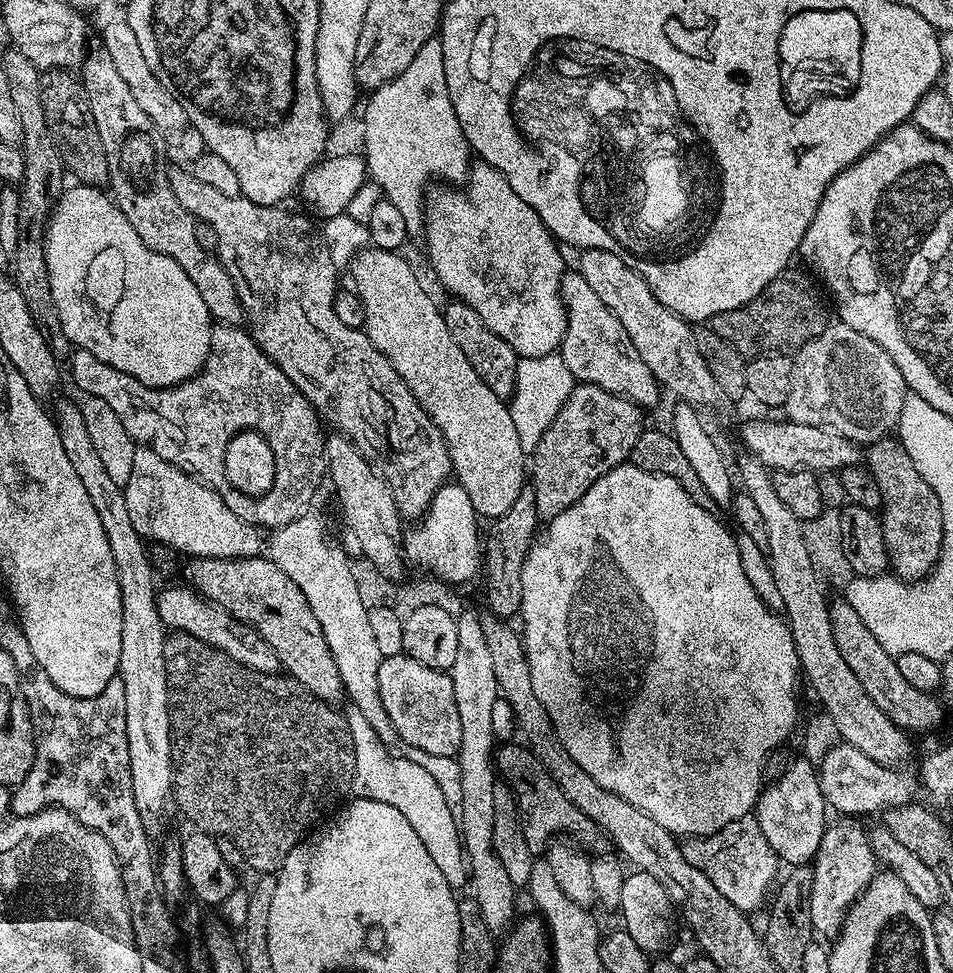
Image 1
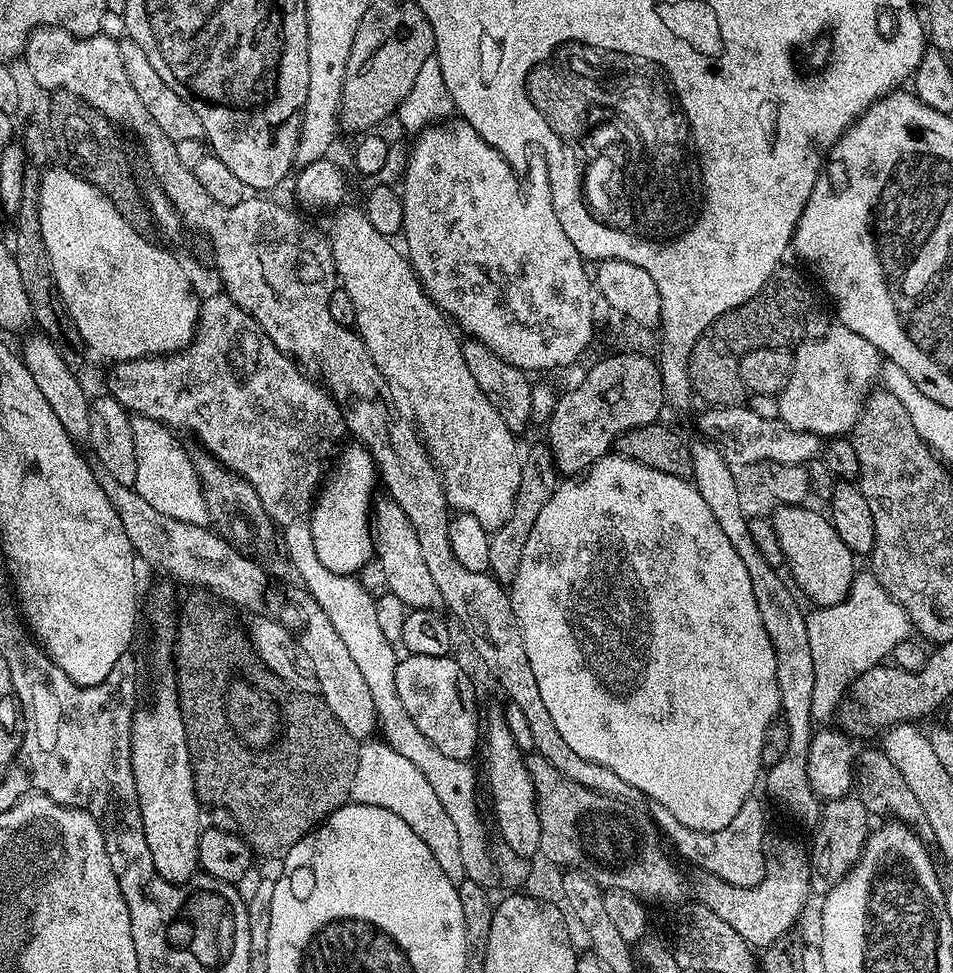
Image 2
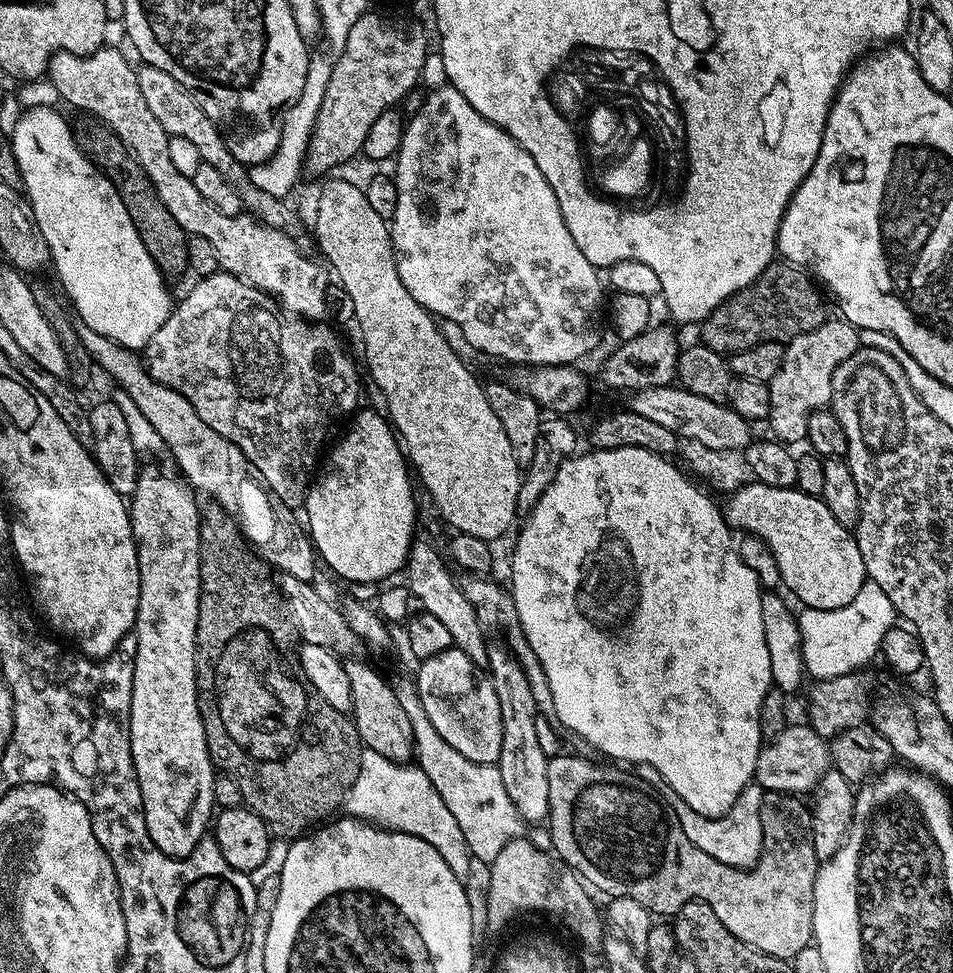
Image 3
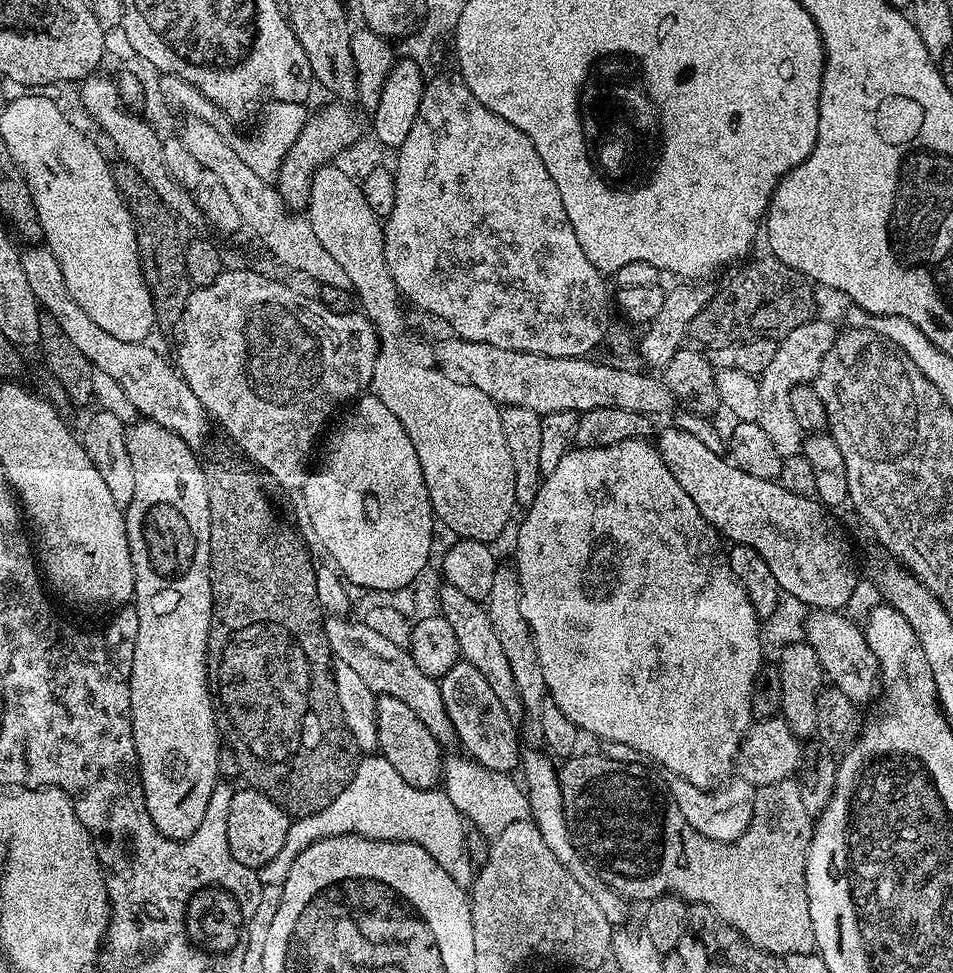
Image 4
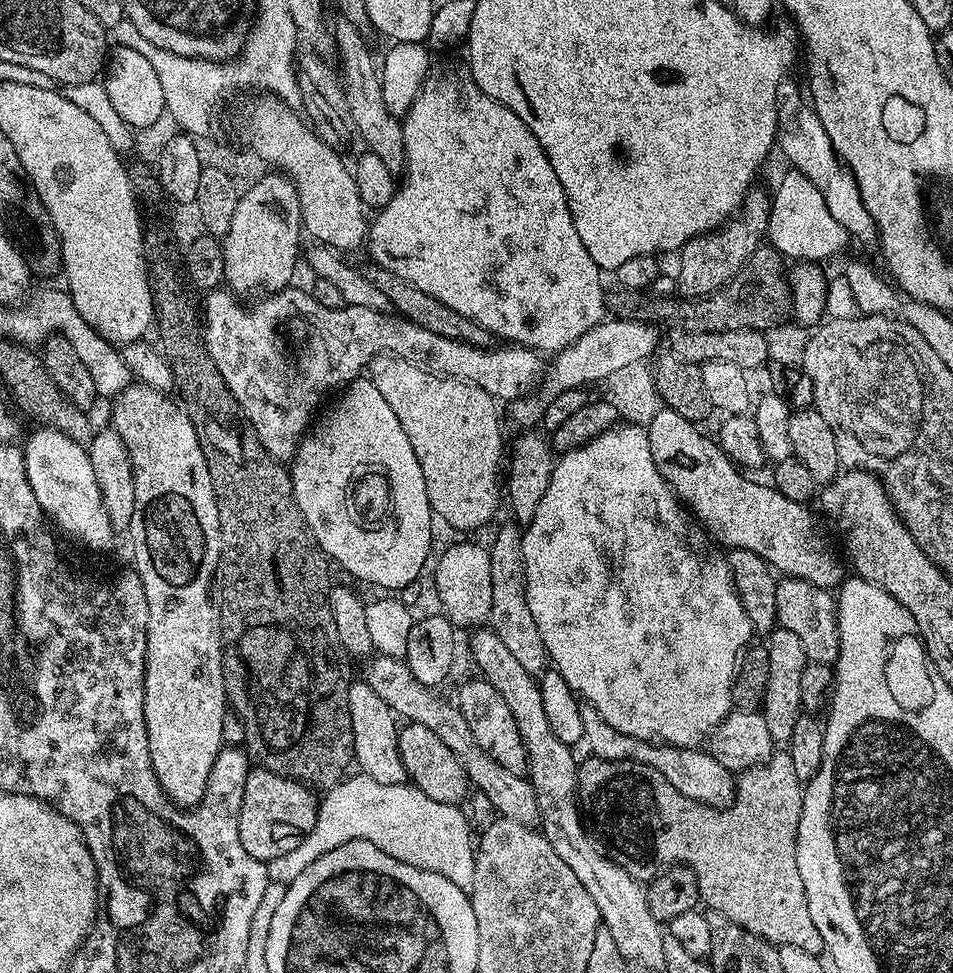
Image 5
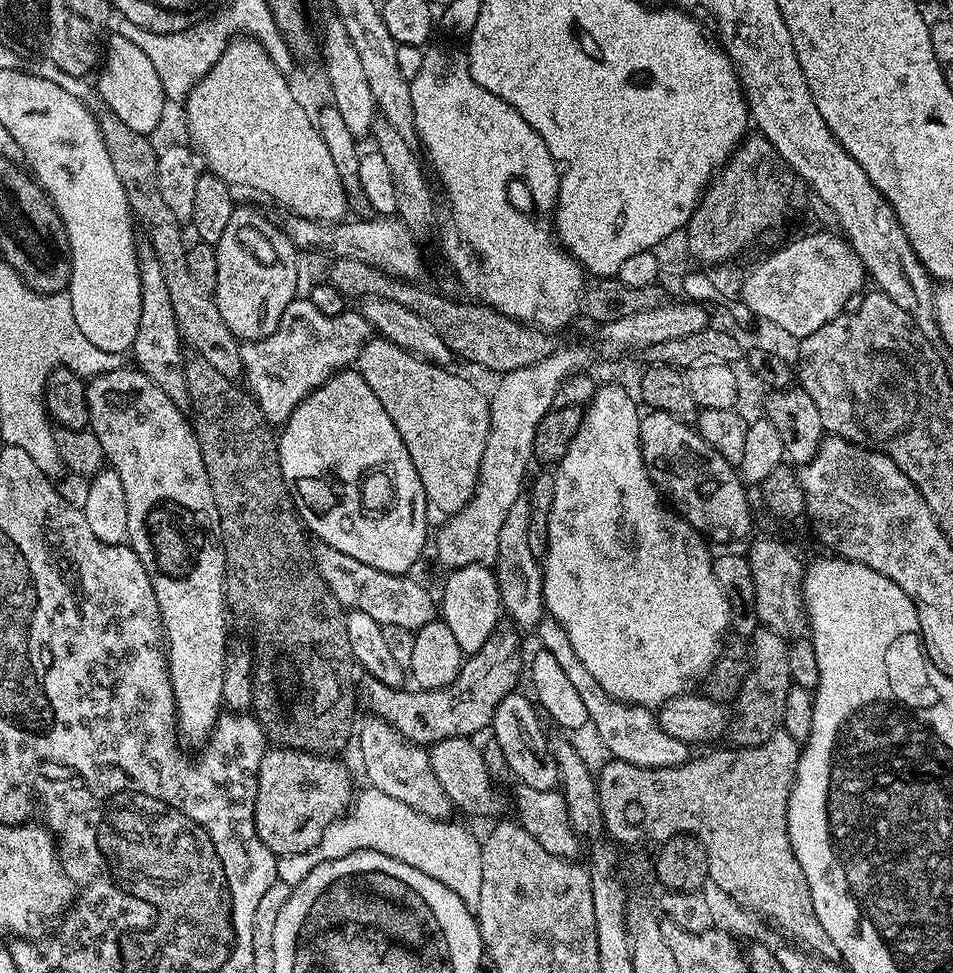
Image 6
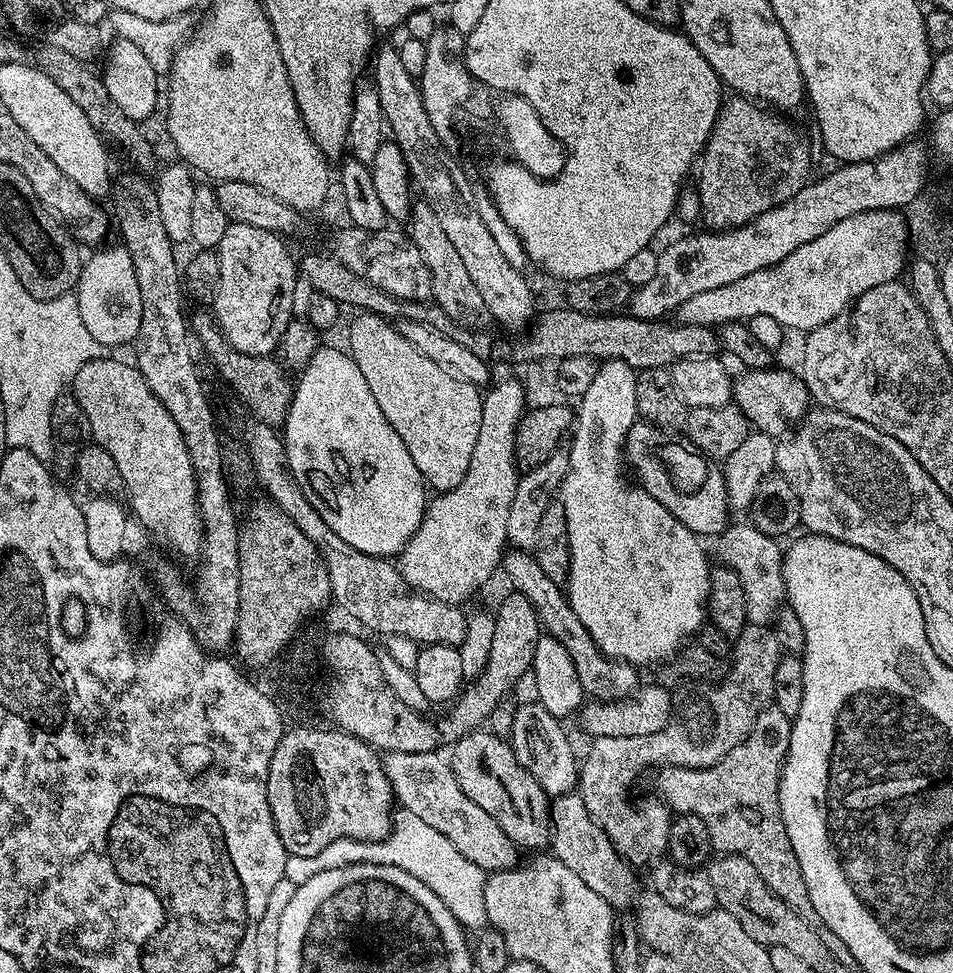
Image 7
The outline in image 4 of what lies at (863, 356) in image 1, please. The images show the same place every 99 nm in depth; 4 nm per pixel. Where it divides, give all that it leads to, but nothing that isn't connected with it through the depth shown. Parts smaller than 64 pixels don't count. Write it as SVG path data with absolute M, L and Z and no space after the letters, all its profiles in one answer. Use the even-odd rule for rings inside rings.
M814 318L802 326L794 326L790 334L786 334L777 343L774 359L766 370L760 373L759 379L759 413L757 421L766 430L766 434L774 441L778 454L783 456L801 455L805 433L800 431L798 422L790 410L790 390L799 384L812 384L816 379L818 370L822 366L822 358L830 350L838 335L835 328L828 320Z

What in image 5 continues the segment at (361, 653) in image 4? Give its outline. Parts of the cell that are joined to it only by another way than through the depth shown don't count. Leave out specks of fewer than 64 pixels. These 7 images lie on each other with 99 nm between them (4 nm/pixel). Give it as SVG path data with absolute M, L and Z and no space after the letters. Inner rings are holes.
M378 654L366 663L368 664L363 676L364 682L390 706L397 717L409 723L422 724L438 735L462 763L469 783L484 794L497 811L497 815L506 820L522 822L528 827L539 823L540 806L531 781L525 775L515 775L512 770L507 770L506 766L494 761L494 758L491 758L478 746L477 739L471 733L470 726L467 725L459 705L453 701L452 703L448 702L438 695L435 689L428 688L418 678L415 678L409 670L407 661L403 659Z

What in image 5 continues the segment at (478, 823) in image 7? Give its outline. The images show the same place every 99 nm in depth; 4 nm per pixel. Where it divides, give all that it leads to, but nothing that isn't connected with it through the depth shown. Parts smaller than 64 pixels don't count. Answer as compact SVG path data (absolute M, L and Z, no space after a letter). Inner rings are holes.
M354 682L348 691L350 722L354 734L354 760L365 776L387 784L403 784L409 779L398 750L398 720L393 710L365 682Z

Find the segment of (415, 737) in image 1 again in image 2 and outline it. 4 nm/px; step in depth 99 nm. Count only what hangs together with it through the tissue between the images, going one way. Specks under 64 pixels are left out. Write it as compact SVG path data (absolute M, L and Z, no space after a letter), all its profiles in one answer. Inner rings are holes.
M408 654L399 661L396 668L398 696L414 724L448 758L471 761L476 747L482 744L482 712L476 709L476 692L472 680L464 673L464 668L451 655L417 656Z

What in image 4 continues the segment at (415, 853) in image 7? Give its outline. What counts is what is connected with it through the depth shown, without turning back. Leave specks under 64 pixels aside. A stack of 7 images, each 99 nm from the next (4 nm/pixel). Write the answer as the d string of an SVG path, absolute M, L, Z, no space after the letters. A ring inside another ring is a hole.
M368 754L356 765L350 786L330 802L321 812L293 819L288 826L286 842L282 850L258 870L261 885L284 885L290 874L290 866L306 846L318 842L323 836L365 836L371 840L410 842L422 846L458 886L468 890L472 887L474 869L466 846L466 820L455 808L446 792L436 788L410 786L390 762L379 754Z

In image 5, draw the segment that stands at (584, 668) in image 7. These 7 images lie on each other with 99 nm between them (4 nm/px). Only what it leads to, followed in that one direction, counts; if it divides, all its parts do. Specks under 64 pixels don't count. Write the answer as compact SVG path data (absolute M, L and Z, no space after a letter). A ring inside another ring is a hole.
M587 702L580 704L582 725L583 725L583 743L588 744L588 752L598 758L607 760L633 760L639 764L650 766L670 782L676 790L682 793L686 798L697 800L700 804L711 804L713 806L727 806L731 804L733 796L736 794L736 776L728 771L722 762L718 762L706 750L699 747L694 748L675 748L673 744L662 744L650 740L639 740L630 734L622 734L614 730L594 710L594 706Z

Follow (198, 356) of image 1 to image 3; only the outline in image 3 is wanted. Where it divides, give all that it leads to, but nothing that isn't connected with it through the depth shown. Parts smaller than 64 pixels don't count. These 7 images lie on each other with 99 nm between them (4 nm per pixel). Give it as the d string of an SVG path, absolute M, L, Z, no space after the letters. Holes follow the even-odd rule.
M29 107L21 115L10 133L10 143L16 159L18 180L21 180L19 183L32 205L38 230L42 230L42 238L46 238L46 246L52 255L51 267L56 268L56 276L64 287L63 295L78 320L80 315L79 323L83 327L94 330L94 334L102 334L102 338L110 338L124 348L143 350L174 307L174 296L172 300L164 285L166 277L154 258L150 258L150 250L142 246L142 238L138 238L138 230L134 230L134 222L130 214L126 214L126 206L122 206L116 187L81 150L73 125L68 125L55 112L55 107L38 107Z

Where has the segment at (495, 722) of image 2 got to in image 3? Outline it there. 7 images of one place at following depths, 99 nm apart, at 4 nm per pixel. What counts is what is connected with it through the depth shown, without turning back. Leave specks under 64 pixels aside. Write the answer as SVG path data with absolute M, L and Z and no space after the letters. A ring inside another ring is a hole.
M493 651L489 655L486 668L492 678L494 694L498 694L502 716L502 752L495 766L501 772L502 783L517 814L533 826L539 820L540 823L547 821L550 802L550 782L546 782L549 757L544 756L542 747L538 744L535 729L538 709L534 694L530 694L530 686L520 671L520 665L507 651Z

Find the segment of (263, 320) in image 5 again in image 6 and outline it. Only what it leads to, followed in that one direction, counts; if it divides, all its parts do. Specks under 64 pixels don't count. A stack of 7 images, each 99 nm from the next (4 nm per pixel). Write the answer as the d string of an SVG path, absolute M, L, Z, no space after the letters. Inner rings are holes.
M307 298L292 300L290 306L286 306L282 314L282 322L278 322L278 330L274 330L274 334L245 343L240 349L244 367L242 376L243 379L248 379L247 391L262 410L269 425L283 426L308 393L325 384L336 372L355 365L358 354L364 349L364 345L373 339L373 336L374 329L368 325L366 318L361 316L359 311L345 310L342 314L331 316L322 314L322 310L318 310L318 306L314 306Z

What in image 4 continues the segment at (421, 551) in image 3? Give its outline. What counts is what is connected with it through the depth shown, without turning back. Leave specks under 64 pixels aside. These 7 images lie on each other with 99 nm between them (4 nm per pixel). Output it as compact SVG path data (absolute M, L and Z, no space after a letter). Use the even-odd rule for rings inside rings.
M445 583L440 589L440 615L446 618L446 622L450 622L454 638L458 638L458 650L463 663L474 666L474 670L478 670L478 674L482 674L482 678L490 682L490 690L494 690L498 702L502 702L502 710L510 714L513 722L525 719L524 704L520 701L518 686L514 686L510 662L507 661L506 654L498 643L498 634L494 634L494 626L490 626L487 607L481 601L462 594L462 590Z

